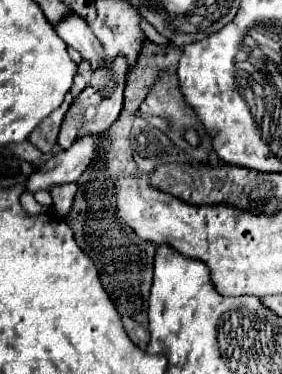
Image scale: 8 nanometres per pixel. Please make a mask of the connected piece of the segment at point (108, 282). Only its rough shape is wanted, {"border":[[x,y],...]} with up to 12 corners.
{"border":[[144,45],[120,117],[64,217],[122,315],[148,321],[154,245],[118,217],[112,181],[136,173],[132,121],[176,45]]}

